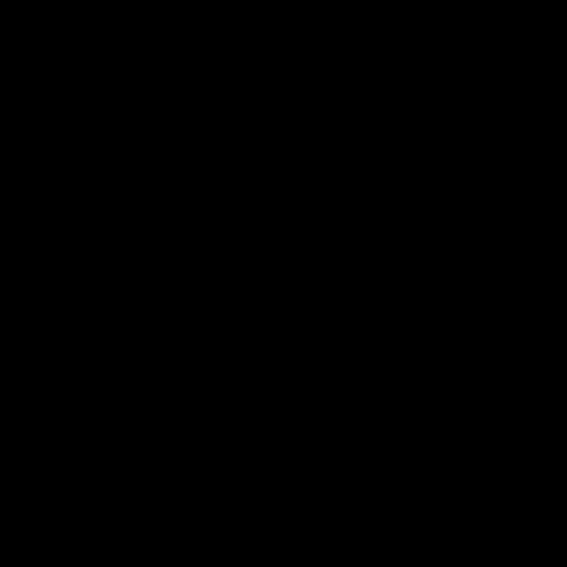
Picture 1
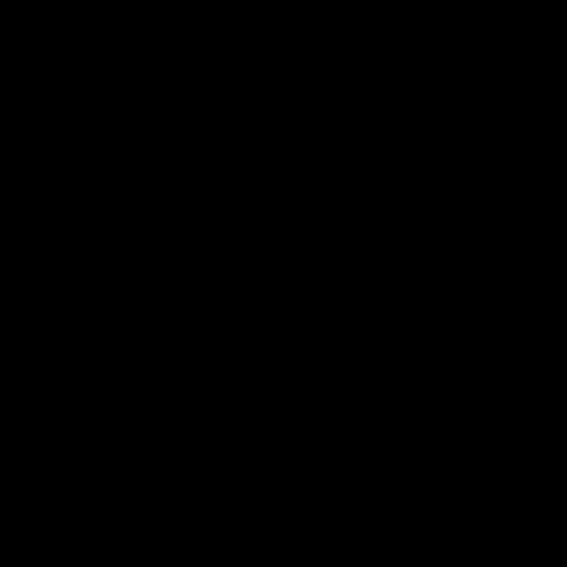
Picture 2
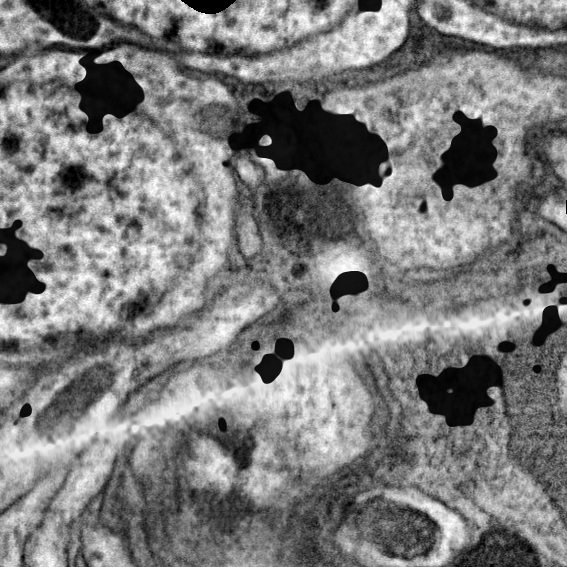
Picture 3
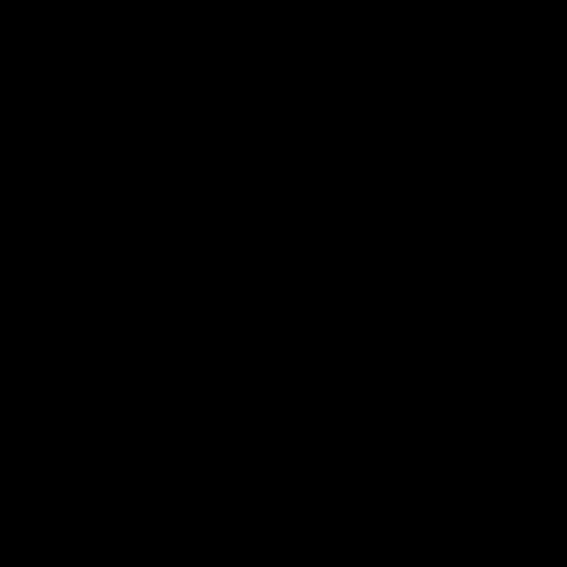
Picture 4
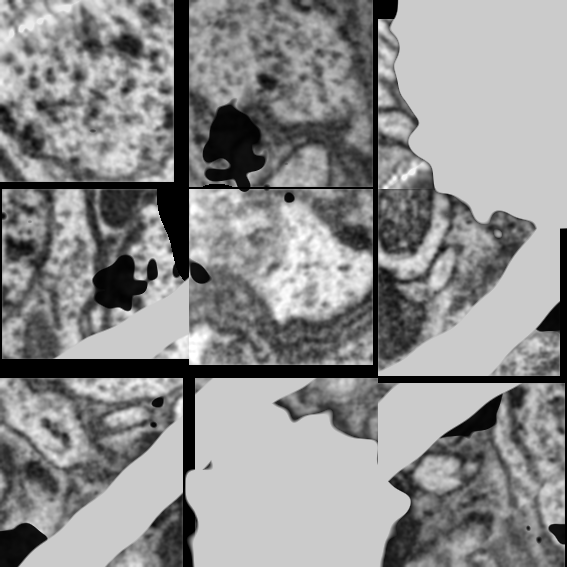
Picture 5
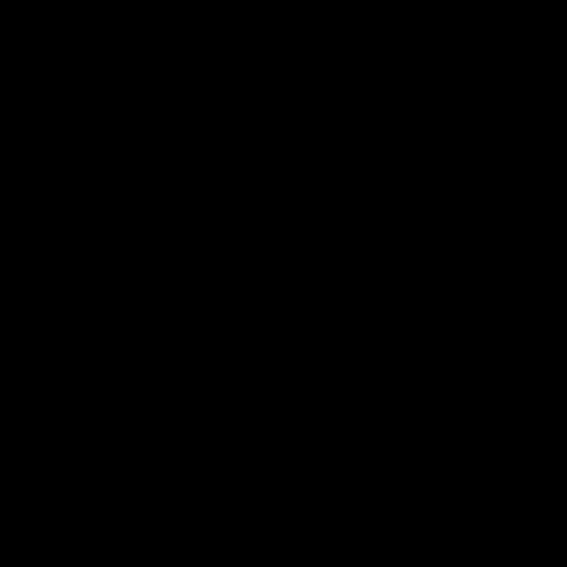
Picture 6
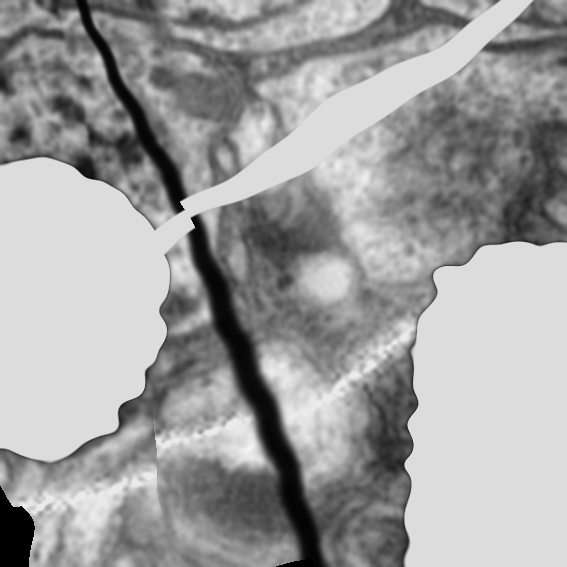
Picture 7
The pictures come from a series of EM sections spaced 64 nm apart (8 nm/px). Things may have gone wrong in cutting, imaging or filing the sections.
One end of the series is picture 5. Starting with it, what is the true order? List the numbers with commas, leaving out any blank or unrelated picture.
5, 3, 7

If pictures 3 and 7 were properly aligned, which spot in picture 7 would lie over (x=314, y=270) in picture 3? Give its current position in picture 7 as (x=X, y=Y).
(x=298, y=281)

